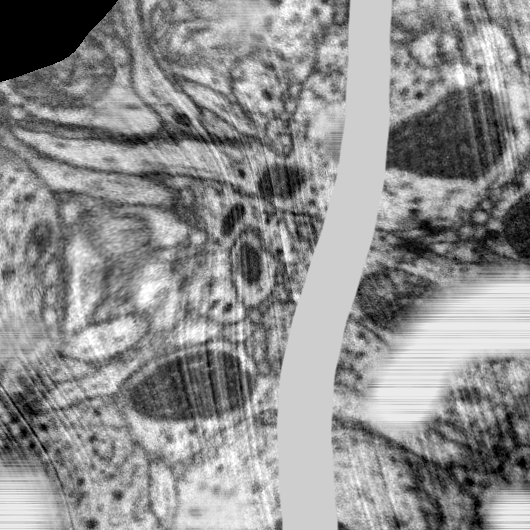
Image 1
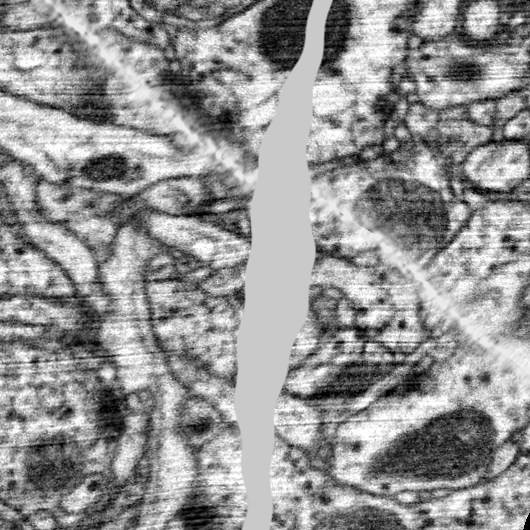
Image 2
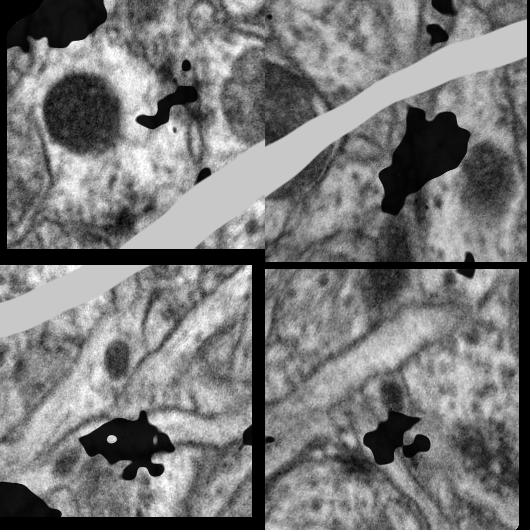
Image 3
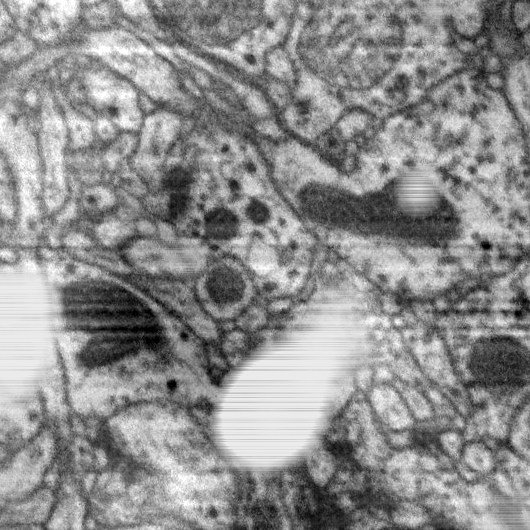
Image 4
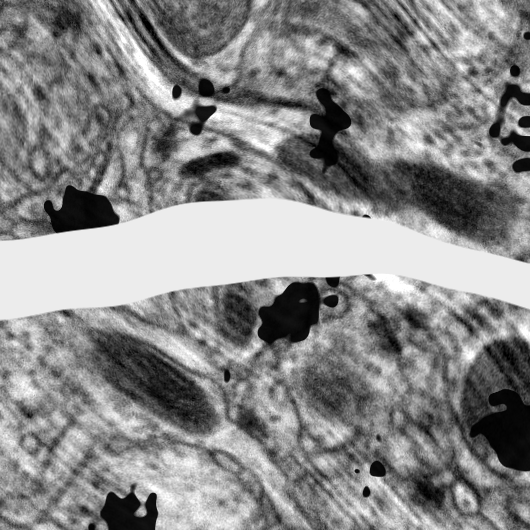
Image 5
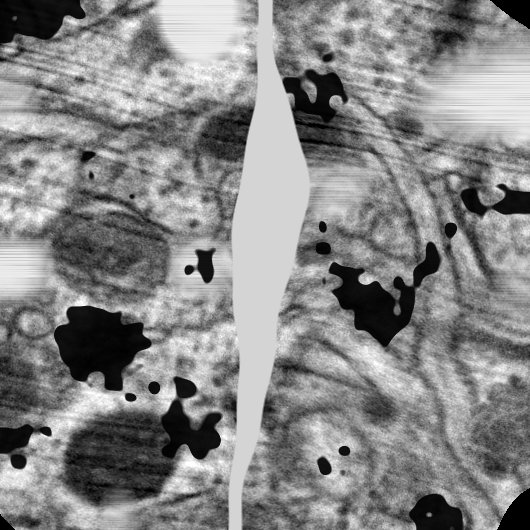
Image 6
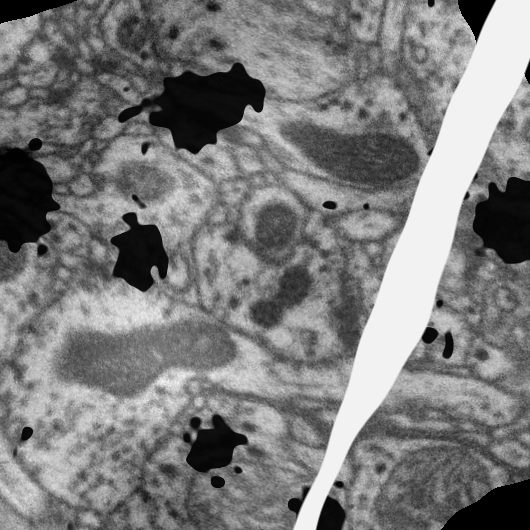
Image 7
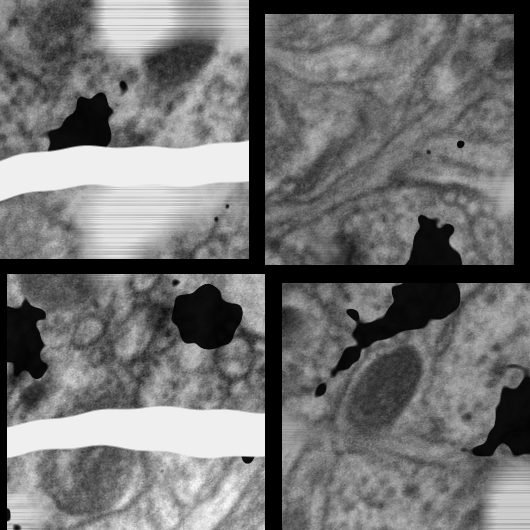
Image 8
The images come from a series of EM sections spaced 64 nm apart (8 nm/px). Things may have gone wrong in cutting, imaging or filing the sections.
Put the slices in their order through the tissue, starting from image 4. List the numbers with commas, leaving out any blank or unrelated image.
4, 7, 5, 1, 8, 6, 3, 2

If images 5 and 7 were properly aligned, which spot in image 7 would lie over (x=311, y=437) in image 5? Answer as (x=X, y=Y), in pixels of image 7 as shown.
(x=141, y=136)

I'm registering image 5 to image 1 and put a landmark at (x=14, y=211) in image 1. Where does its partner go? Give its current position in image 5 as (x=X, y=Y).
(x=89, y=76)

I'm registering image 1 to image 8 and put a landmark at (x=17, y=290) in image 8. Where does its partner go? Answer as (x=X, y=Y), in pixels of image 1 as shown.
(x=514, y=200)

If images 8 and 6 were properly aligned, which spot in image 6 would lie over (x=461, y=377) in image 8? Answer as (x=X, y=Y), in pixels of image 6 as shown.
(x=193, y=78)

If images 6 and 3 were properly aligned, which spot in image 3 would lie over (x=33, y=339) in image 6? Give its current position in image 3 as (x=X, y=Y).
(x=188, y=19)

